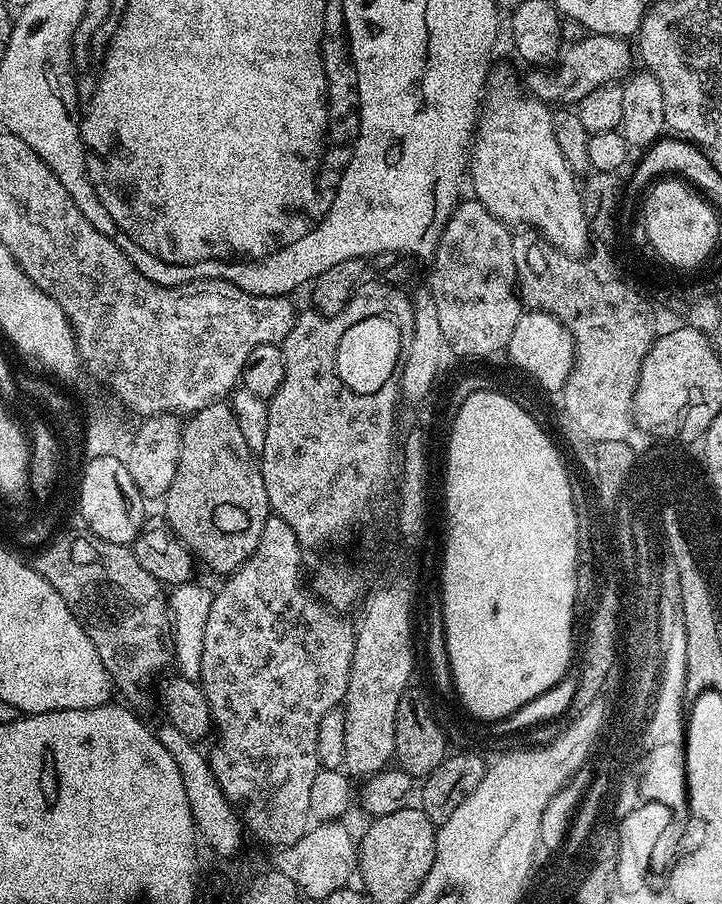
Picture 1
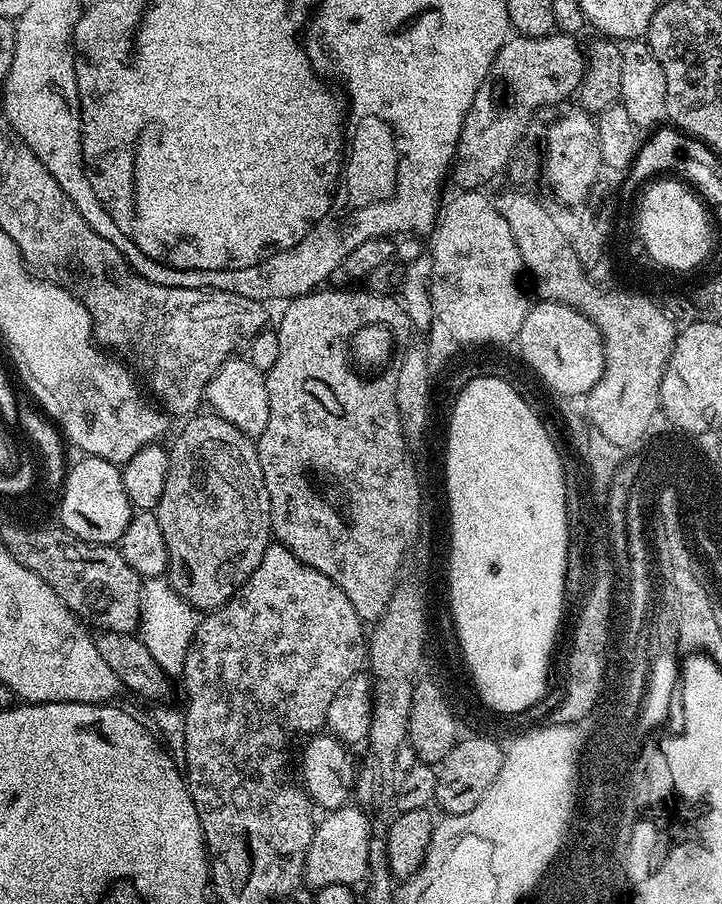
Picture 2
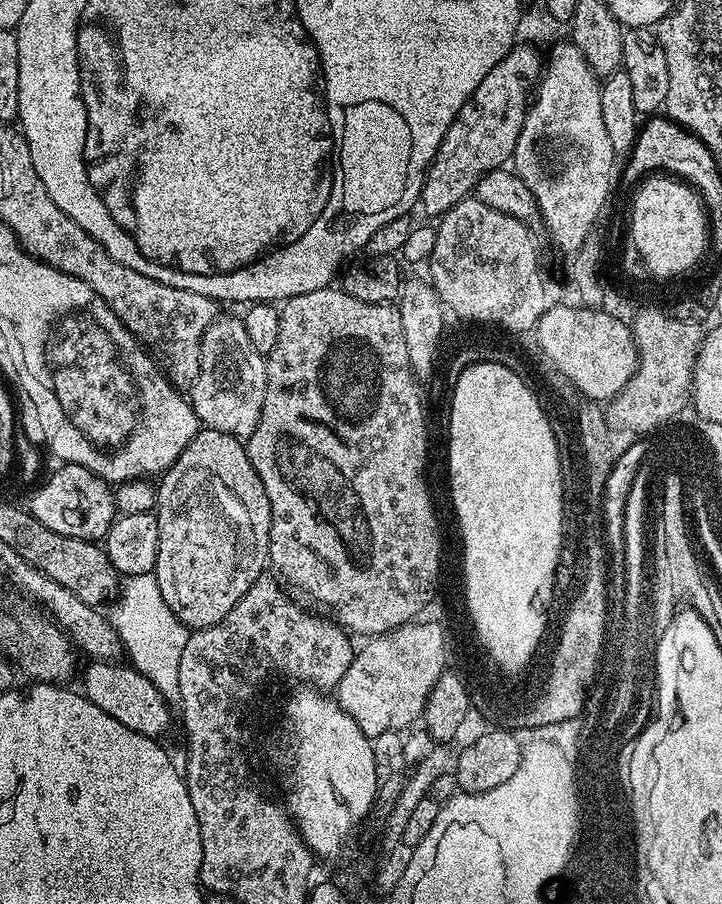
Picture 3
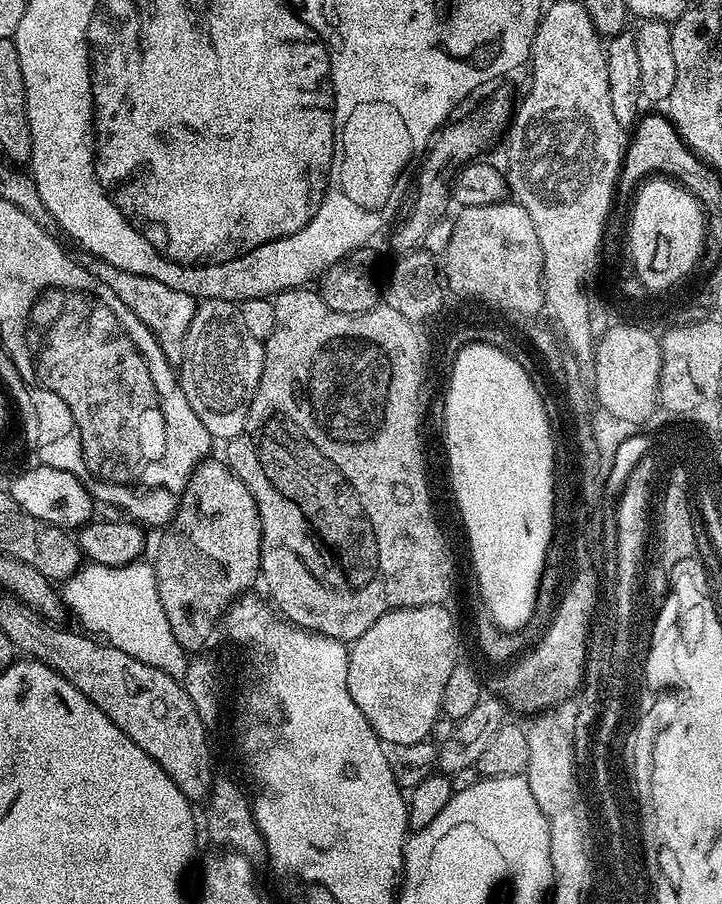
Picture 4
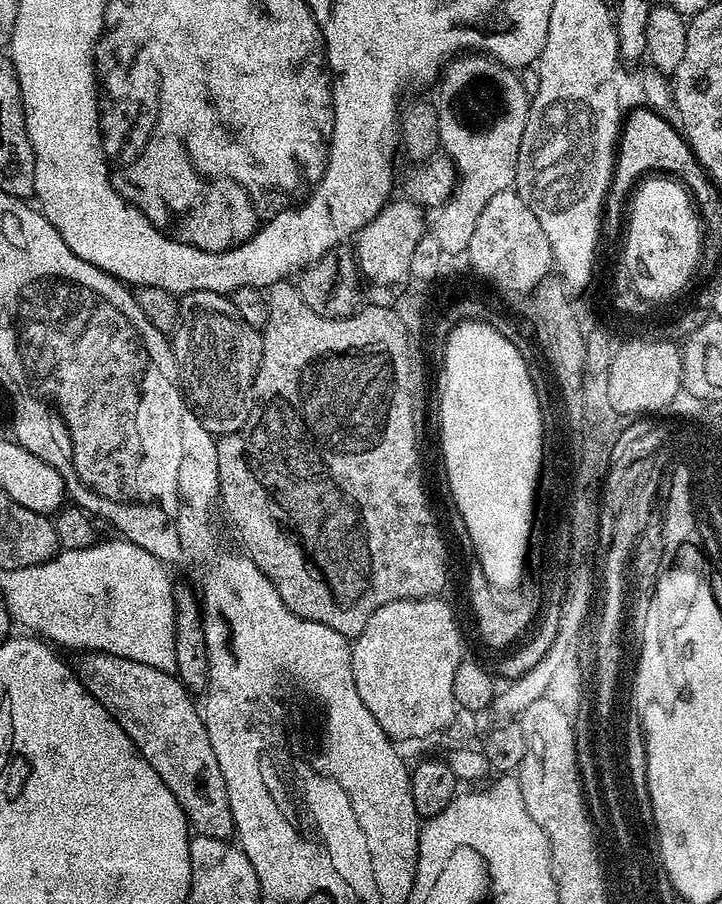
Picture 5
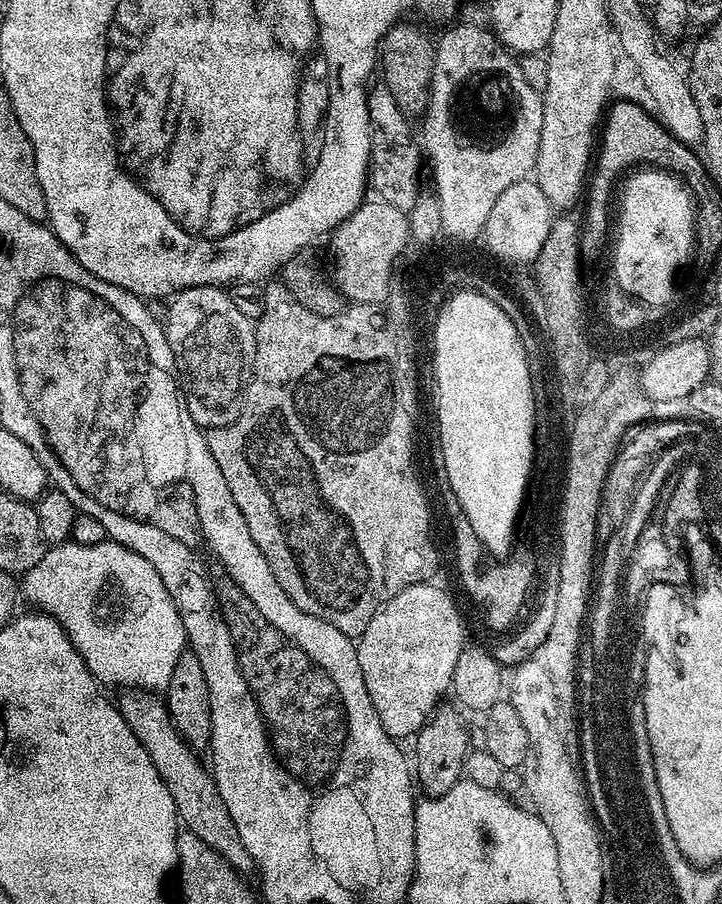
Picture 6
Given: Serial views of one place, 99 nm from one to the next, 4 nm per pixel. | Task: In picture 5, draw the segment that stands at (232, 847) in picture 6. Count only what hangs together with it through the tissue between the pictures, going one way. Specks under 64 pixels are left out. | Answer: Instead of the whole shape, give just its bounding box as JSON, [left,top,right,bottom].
[74,652,234,840]

